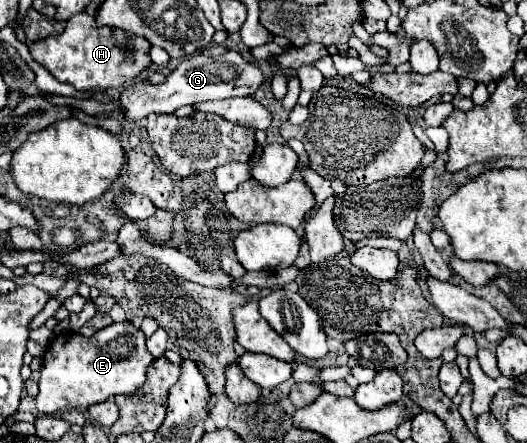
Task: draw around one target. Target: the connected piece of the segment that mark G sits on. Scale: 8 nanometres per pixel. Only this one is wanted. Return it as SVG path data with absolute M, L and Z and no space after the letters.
M227 51L225 55L213 59L207 55L195 55L191 59L183 59L175 71L167 75L163 85L151 83L135 83L121 93L121 105L125 107L125 117L129 121L139 121L149 113L173 113L181 105L191 105L197 101L209 99L229 99L229 97L249 97L263 89L267 77L259 69L255 61L247 61L239 51Z

